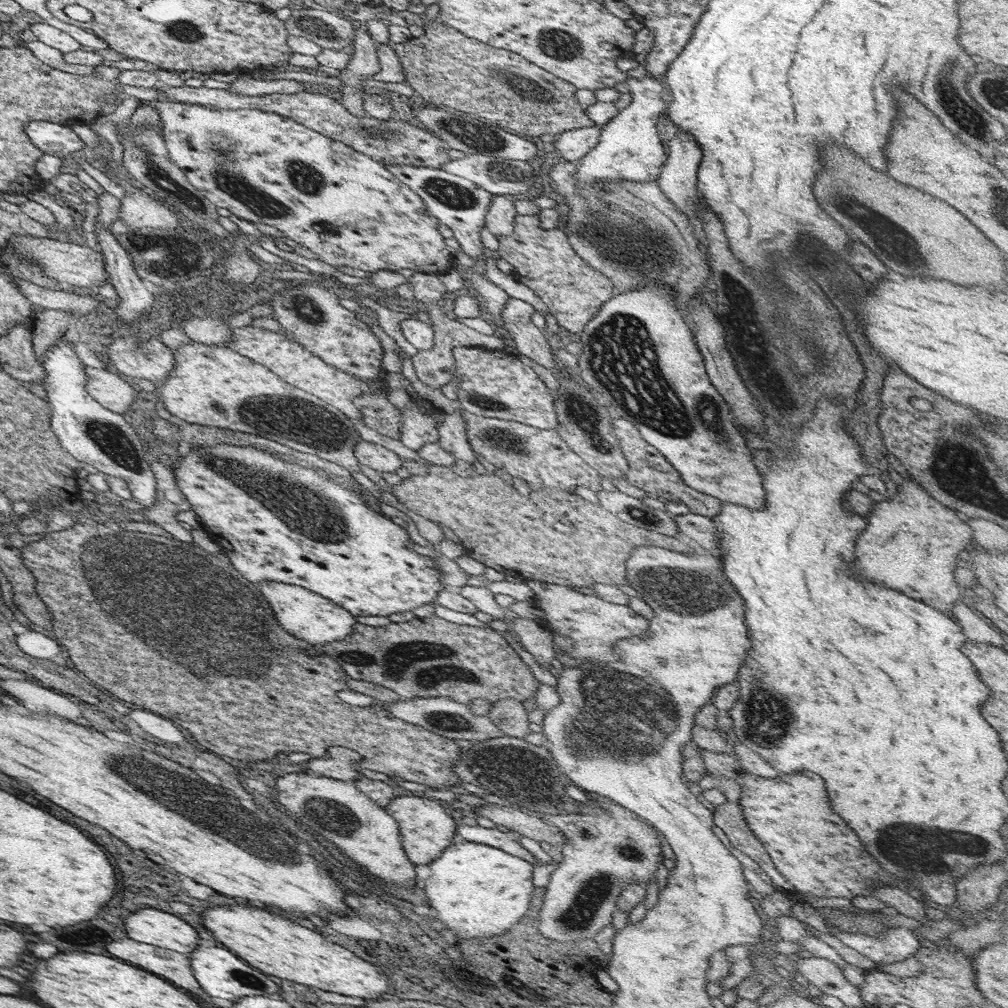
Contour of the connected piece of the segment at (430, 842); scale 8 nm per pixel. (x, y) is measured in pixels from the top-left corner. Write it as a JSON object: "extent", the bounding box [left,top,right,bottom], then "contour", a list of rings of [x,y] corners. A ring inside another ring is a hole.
{"extent":[384,793,458,865],"contour":[[[416,793],[411,796],[395,796],[384,810],[396,820],[404,851],[415,865],[429,865],[442,854],[444,848],[452,845],[458,824],[446,814],[442,804],[438,804],[435,799]]]}

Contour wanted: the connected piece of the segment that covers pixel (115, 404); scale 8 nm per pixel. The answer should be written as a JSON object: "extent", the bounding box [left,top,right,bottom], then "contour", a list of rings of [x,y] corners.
{"extent":[85,367,136,417],"contour":[[[86,367],[85,371],[88,376],[88,394],[96,402],[111,412],[132,417],[136,407],[130,380],[110,367],[104,370]]]}

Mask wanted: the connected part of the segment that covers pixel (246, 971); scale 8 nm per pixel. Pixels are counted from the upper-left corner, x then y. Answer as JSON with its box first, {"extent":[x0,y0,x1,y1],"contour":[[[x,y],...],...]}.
{"extent":[190,945,280,1004],"contour":[[[198,945],[194,948],[193,954],[190,955],[190,965],[194,976],[200,980],[204,990],[210,996],[218,996],[222,1000],[228,1000],[226,1004],[234,1003],[234,1000],[240,1000],[244,996],[268,996],[271,999],[280,999],[280,986],[266,978],[260,970],[248,966],[244,960],[238,956],[230,954],[224,946],[205,947]]]}

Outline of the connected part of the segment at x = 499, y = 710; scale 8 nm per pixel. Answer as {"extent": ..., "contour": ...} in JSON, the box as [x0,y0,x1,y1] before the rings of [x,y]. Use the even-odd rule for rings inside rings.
{"extent":[487,698,531,739],"contour":[[[516,698],[496,700],[487,716],[504,732],[504,735],[512,738],[522,739],[531,732],[528,712]]]}

